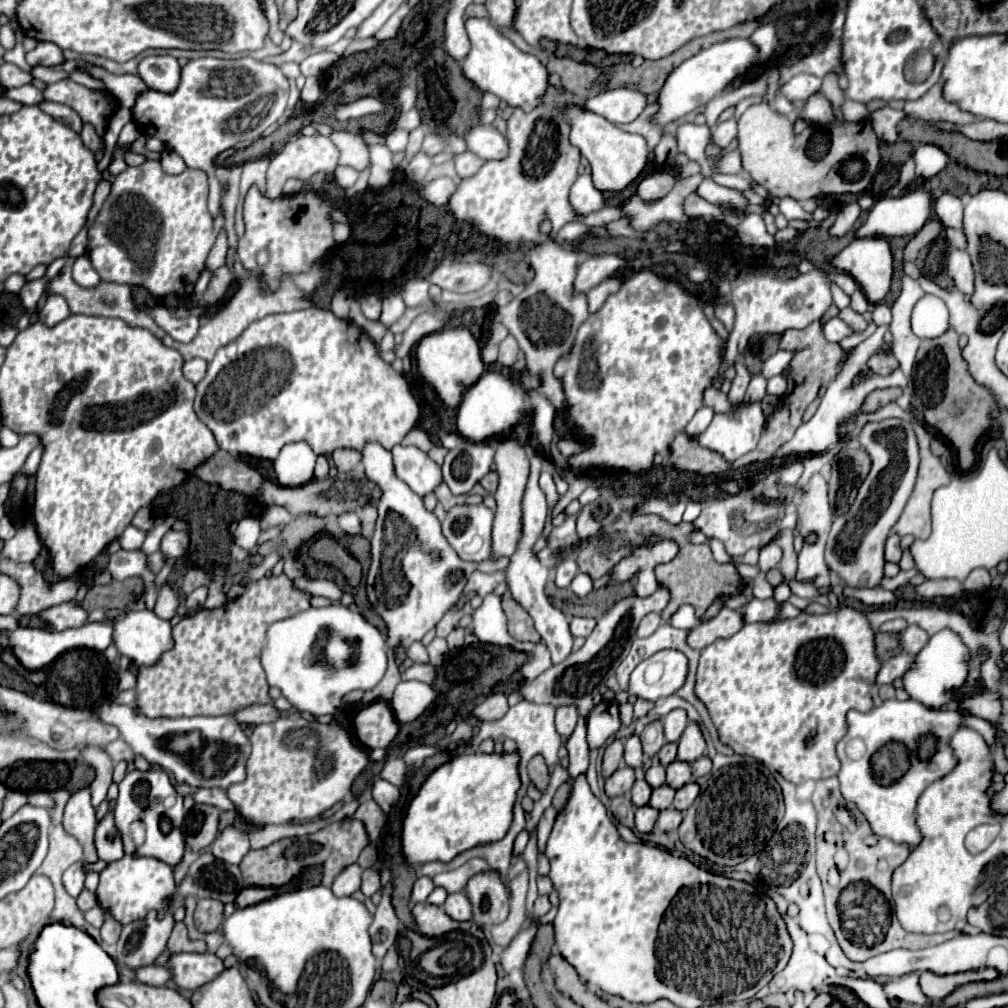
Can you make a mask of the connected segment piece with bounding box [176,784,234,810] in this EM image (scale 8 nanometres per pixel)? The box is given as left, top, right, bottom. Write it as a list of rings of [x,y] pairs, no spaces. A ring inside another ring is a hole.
[[[176,784],[176,790],[182,796],[190,796],[194,802],[212,804],[220,810],[234,810],[234,804],[228,800],[226,792],[222,792],[220,788],[194,788],[194,786],[188,786],[188,784]]]

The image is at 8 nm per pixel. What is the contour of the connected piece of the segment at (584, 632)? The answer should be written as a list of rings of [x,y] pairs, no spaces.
[[[572,618],[570,620],[570,632],[574,636],[588,636],[596,626],[594,618]]]

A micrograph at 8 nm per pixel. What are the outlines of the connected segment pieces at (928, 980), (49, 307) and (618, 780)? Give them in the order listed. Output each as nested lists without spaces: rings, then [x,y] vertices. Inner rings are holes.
[[[984,968],[984,970],[968,970],[968,972],[960,972],[960,974],[950,974],[950,976],[938,976],[932,972],[920,972],[918,982],[922,992],[928,998],[934,1000],[942,1000],[946,998],[954,988],[968,984],[968,982],[980,982],[980,980],[994,980],[998,978],[998,972],[992,968]]]
[[[50,294],[44,308],[40,310],[40,322],[44,322],[46,326],[56,326],[58,322],[66,320],[70,316],[70,310],[68,310],[68,304],[62,296],[54,296]]]
[[[622,764],[604,784],[604,790],[606,790],[606,796],[608,798],[616,798],[616,796],[624,796],[630,792],[632,784],[634,784],[634,770],[626,764]]]

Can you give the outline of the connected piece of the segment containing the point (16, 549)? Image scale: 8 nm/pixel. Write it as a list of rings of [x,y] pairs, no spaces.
[[[22,526],[14,534],[14,538],[6,540],[2,556],[12,558],[16,562],[34,562],[42,550],[42,540],[34,526]]]

